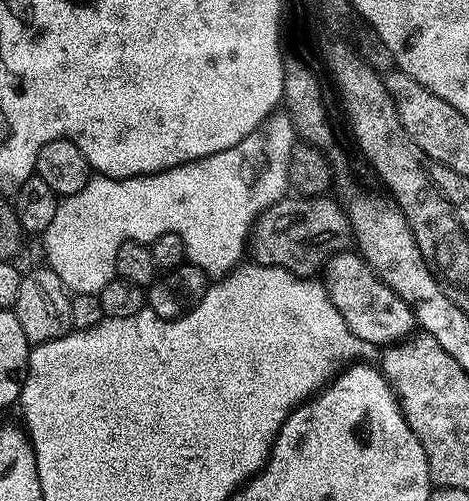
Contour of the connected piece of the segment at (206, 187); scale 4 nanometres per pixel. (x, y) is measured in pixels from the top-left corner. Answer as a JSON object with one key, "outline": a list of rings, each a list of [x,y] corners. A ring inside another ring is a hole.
{"outline":[[[274,112],[257,125],[255,132],[243,136],[239,144],[223,148],[223,152],[158,174],[140,174],[134,178],[90,177],[83,189],[58,201],[55,217],[43,232],[48,269],[53,270],[65,289],[73,294],[100,295],[102,288],[115,277],[117,249],[123,243],[148,244],[164,234],[177,234],[183,240],[186,259],[192,265],[210,276],[228,274],[246,257],[247,239],[257,215],[286,197],[290,189],[291,152],[298,142],[299,135],[288,114]]]}

